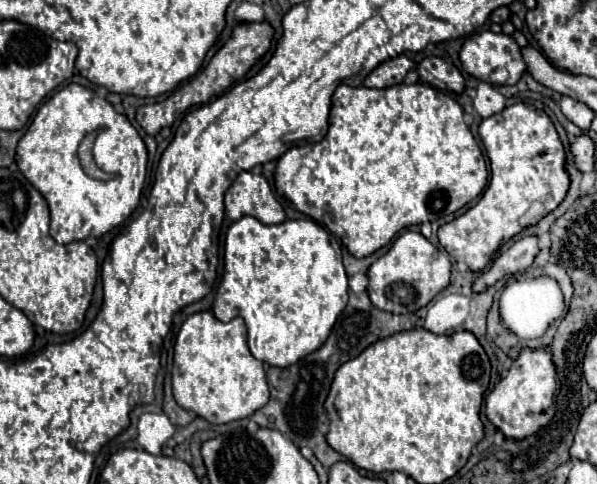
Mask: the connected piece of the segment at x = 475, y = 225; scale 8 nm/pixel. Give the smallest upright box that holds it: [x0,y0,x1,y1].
[437,104,569,272]

